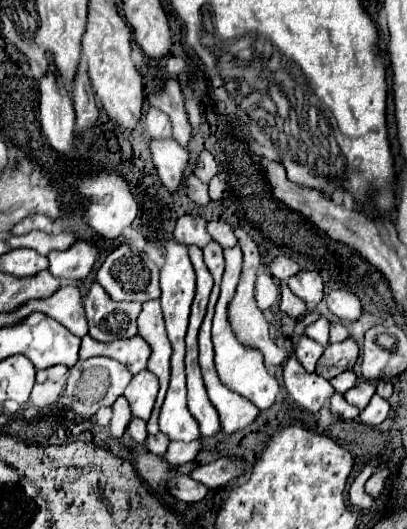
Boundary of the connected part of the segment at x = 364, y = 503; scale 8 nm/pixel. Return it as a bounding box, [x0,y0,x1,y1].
[348,460,378,510]

